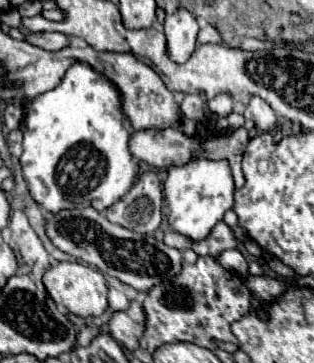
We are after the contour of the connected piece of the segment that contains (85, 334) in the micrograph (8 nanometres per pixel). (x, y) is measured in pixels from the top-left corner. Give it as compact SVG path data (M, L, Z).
M98 327L83 328L77 335L76 344L78 346L86 347L91 342L91 339L99 333L99 331L101 331L101 328Z

